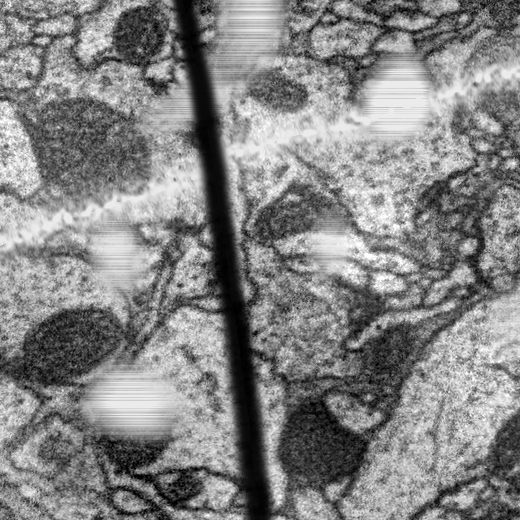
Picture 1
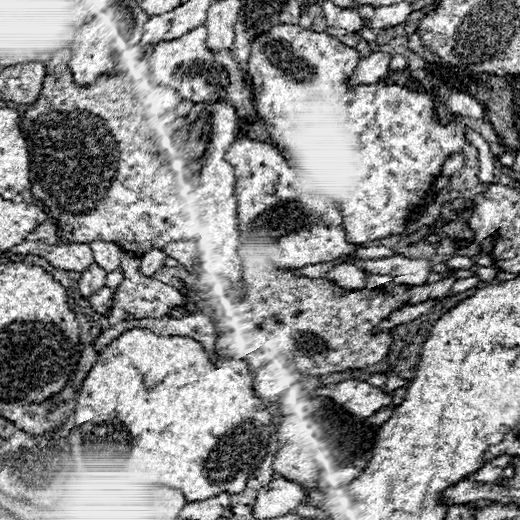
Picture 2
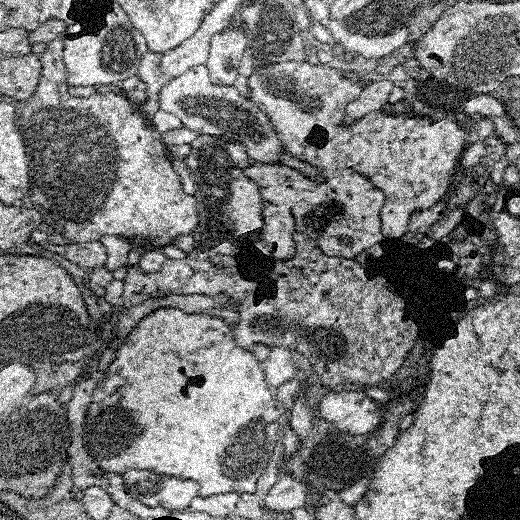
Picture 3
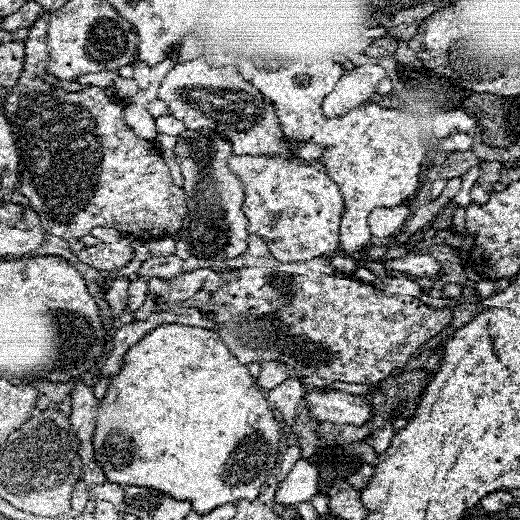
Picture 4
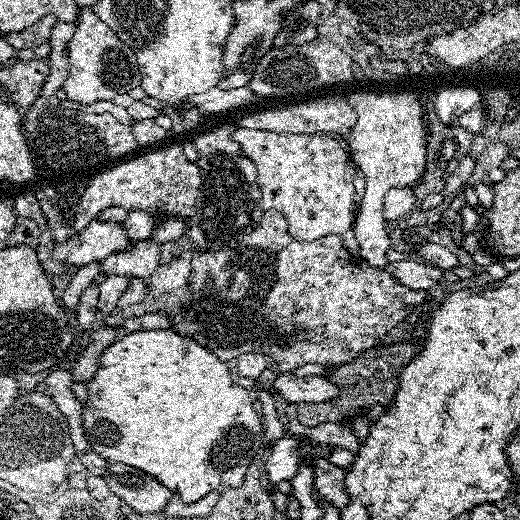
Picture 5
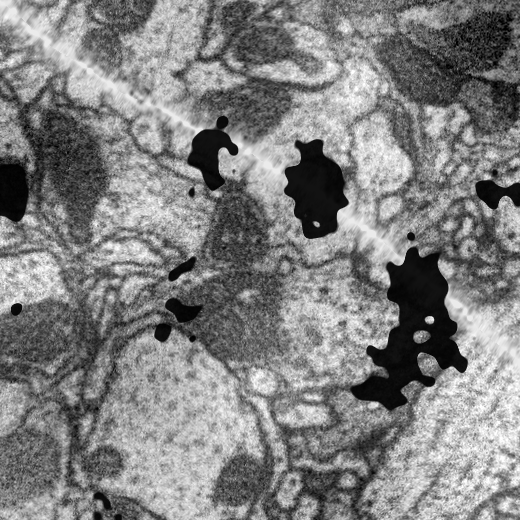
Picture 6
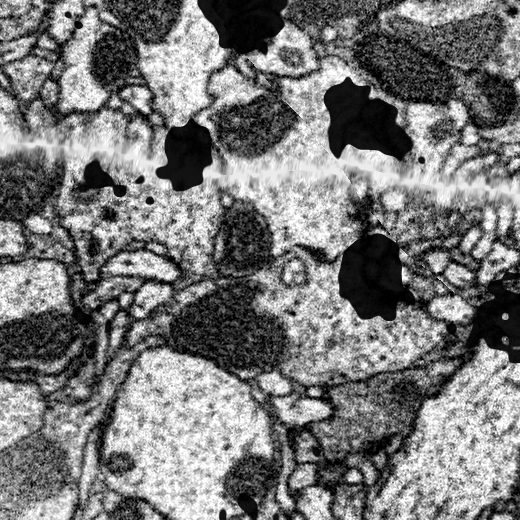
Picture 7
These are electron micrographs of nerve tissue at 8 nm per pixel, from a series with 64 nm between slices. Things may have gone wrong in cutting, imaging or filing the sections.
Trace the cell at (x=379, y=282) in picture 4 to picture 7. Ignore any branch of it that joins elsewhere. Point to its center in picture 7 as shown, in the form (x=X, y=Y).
(x=453, y=309)

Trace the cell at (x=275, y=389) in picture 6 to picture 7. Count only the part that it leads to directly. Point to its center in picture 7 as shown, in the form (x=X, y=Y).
(x=274, y=384)

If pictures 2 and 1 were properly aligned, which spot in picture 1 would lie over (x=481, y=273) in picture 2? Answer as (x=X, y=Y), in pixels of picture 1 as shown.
(x=467, y=288)

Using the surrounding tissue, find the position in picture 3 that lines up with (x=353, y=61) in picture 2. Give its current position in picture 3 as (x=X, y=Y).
(x=361, y=91)

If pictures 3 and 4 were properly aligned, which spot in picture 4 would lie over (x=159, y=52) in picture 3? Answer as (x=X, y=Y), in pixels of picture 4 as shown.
(x=153, y=42)

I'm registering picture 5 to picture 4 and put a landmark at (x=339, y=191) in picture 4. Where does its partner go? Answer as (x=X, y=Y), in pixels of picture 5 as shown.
(x=357, y=170)

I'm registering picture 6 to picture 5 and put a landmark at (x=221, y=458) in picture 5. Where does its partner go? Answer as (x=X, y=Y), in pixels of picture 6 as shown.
(x=228, y=489)

